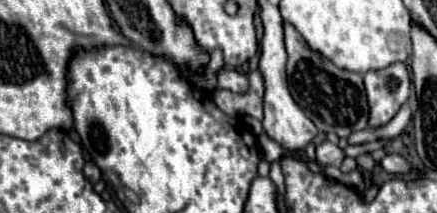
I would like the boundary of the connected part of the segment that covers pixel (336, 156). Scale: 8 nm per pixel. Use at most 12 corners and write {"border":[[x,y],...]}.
{"border":[[329,140],[317,148],[323,166],[341,166],[343,150]]}

